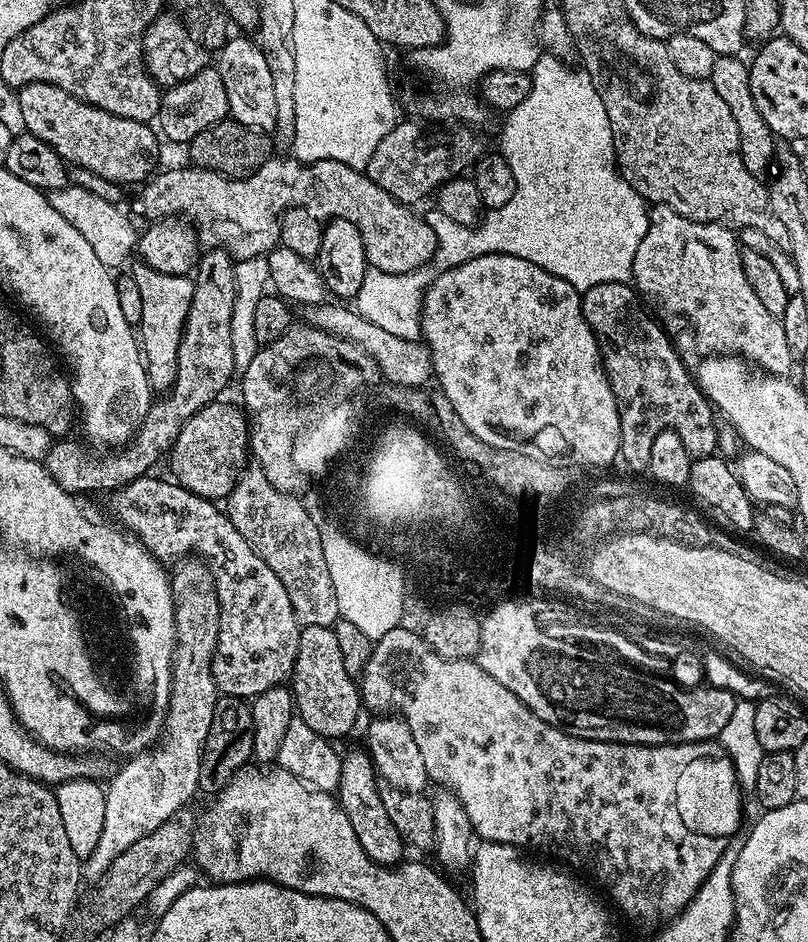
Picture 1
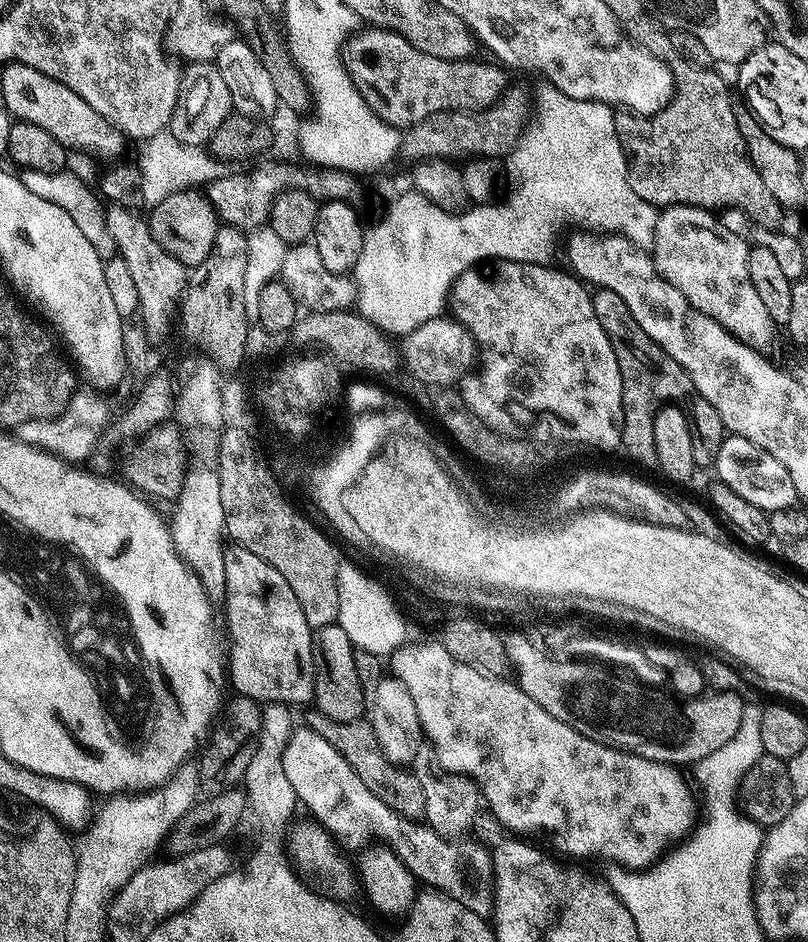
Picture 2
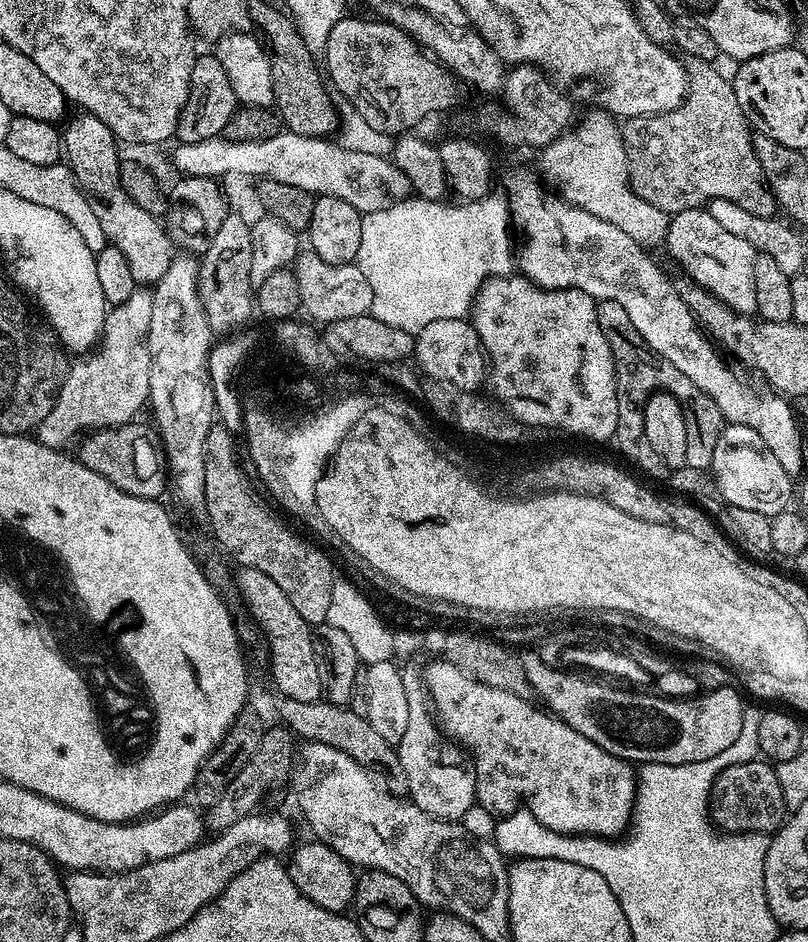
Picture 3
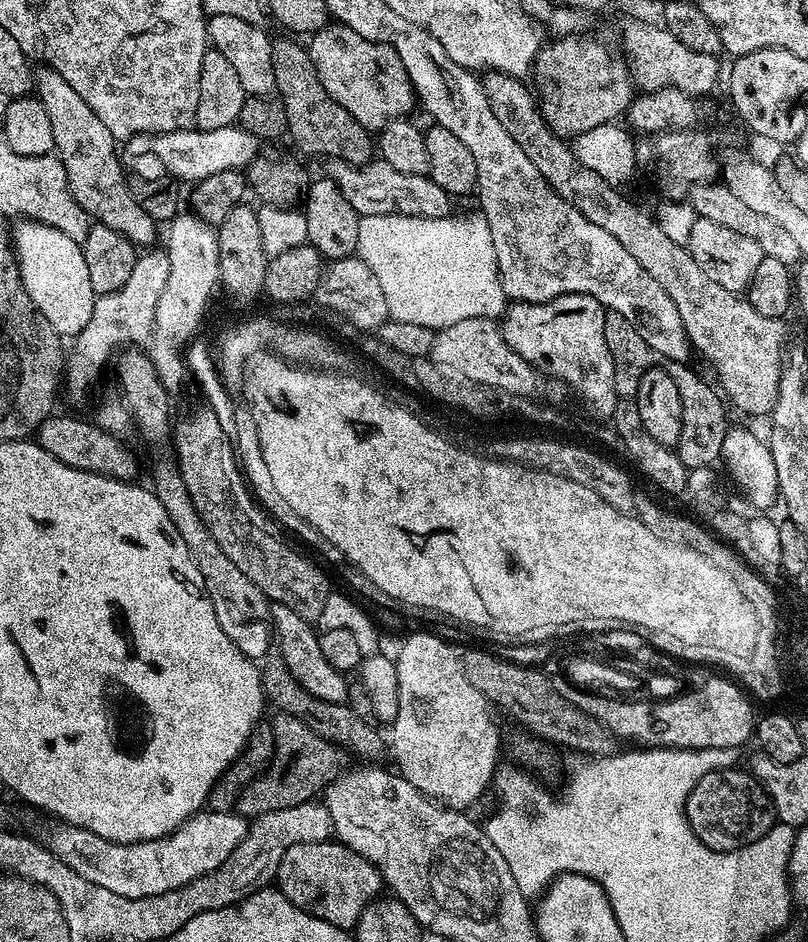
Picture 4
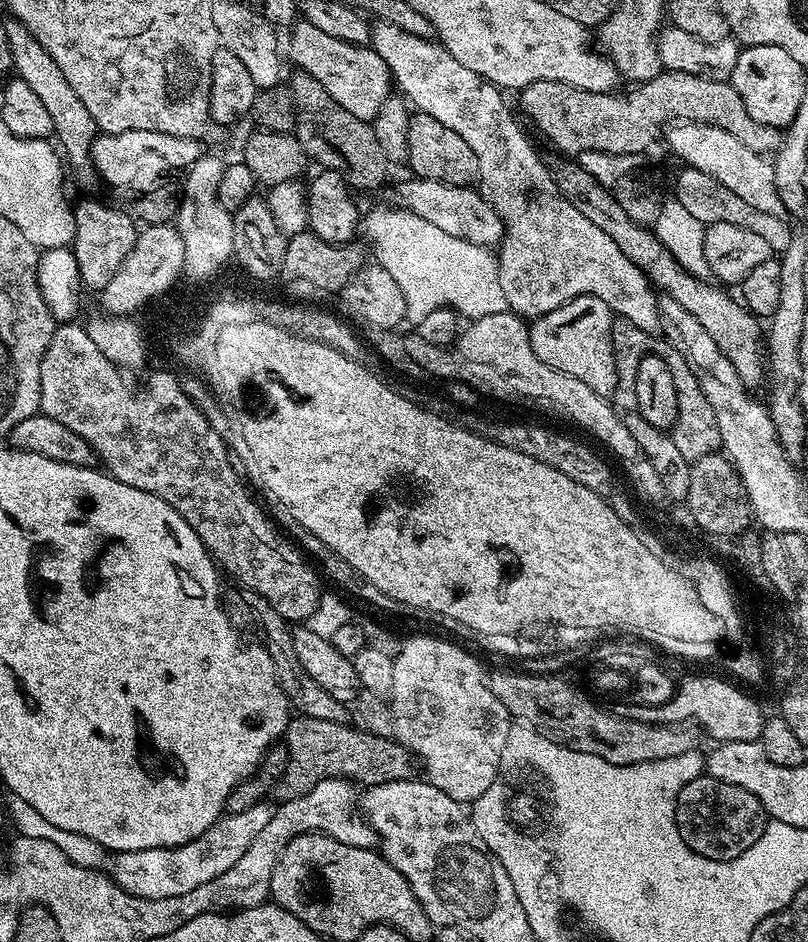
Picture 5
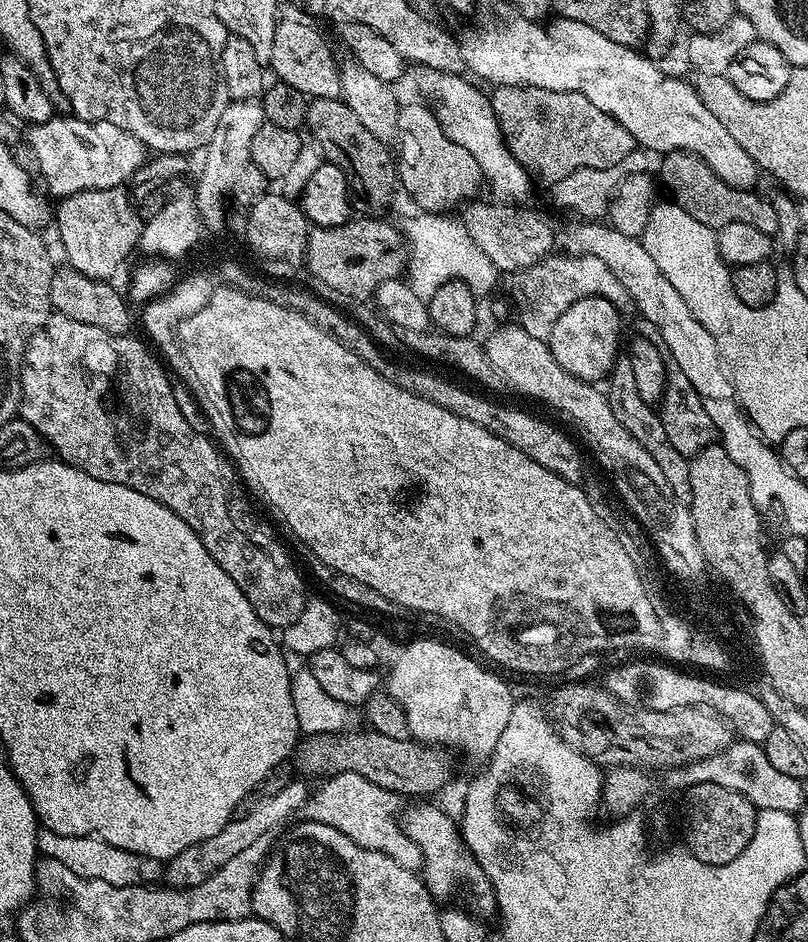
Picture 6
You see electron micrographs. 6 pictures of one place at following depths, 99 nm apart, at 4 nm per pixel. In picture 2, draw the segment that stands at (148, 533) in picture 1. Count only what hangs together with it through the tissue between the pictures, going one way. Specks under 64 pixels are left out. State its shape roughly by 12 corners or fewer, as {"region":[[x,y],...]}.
{"region":[[224,554],[231,691],[311,705],[314,629],[274,566]]}

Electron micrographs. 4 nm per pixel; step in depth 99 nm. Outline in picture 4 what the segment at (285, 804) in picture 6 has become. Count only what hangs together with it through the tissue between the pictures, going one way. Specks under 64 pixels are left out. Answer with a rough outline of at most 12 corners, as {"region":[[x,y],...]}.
{"region":[[201,810],[168,836],[110,842],[60,822],[55,856],[122,898],[218,870],[250,824]]}

